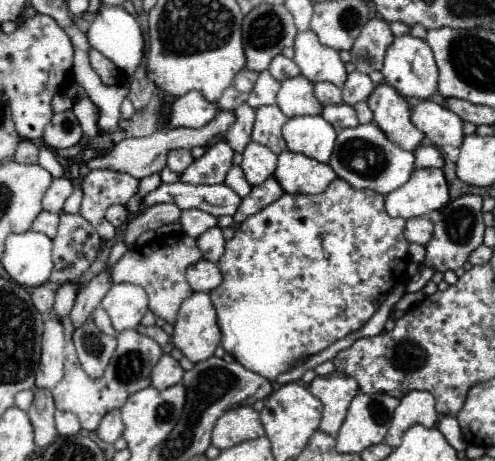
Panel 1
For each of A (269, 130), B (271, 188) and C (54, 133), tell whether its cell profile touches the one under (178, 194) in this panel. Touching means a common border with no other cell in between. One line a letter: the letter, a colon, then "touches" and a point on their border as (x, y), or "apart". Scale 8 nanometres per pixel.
A: apart
B: touches (238, 207)
C: apart

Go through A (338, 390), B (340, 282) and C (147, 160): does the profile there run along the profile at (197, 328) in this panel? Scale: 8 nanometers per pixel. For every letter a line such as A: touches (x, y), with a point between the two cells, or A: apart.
A: apart
B: touches (215, 317)
C: apart

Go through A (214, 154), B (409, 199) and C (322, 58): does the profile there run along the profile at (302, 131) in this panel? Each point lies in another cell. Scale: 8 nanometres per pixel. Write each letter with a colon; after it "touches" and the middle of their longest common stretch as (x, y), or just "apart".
A: apart
B: apart
C: apart

